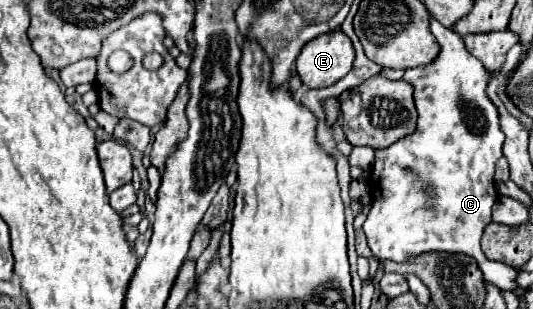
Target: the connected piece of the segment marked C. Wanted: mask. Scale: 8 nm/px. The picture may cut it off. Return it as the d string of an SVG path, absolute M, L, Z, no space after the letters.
M431 20L431 32L437 38L441 52L439 56L425 66L405 70L403 80L415 88L415 106L417 106L417 130L395 142L385 150L377 150L373 164L373 180L371 196L373 208L367 214L363 224L363 232L367 236L369 248L377 260L393 260L407 262L409 258L423 252L463 252L479 262L485 280L497 284L501 290L517 288L515 276L517 272L507 264L487 260L481 252L481 234L485 226L491 222L491 206L497 200L495 188L495 162L503 156L501 146L505 134L499 128L499 112L487 96L489 72L483 64L471 56L463 44L463 38L455 34L451 28L445 28L437 20Z

